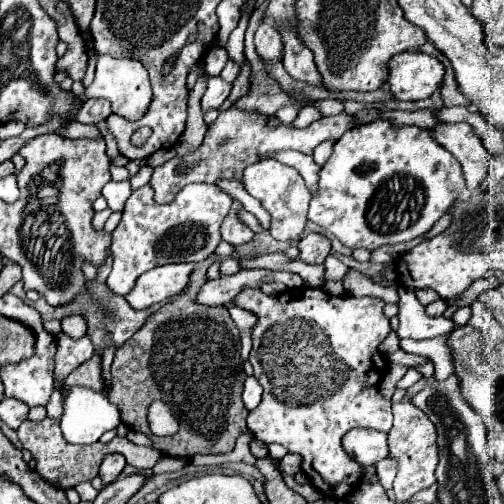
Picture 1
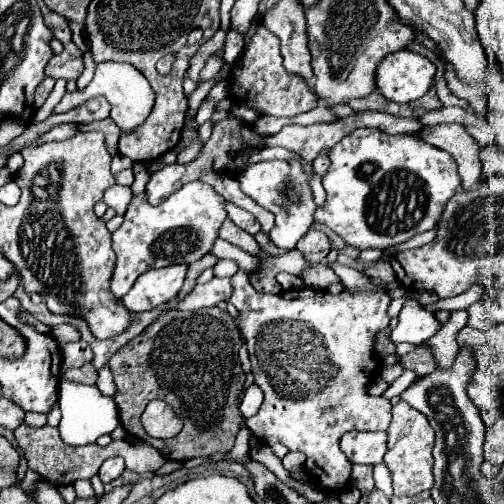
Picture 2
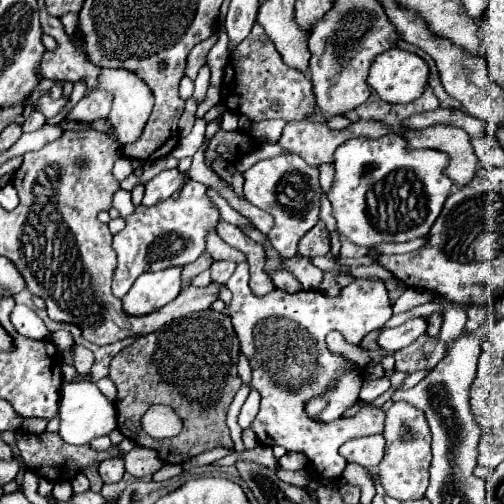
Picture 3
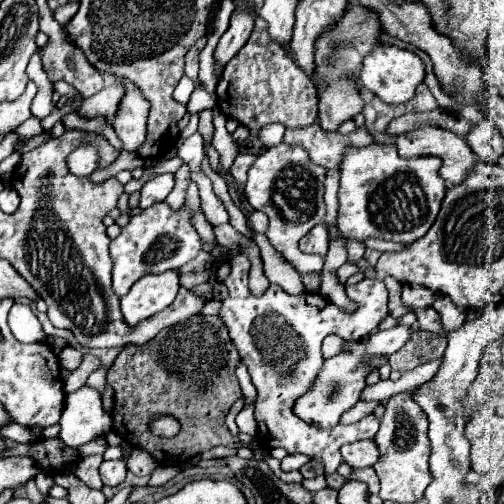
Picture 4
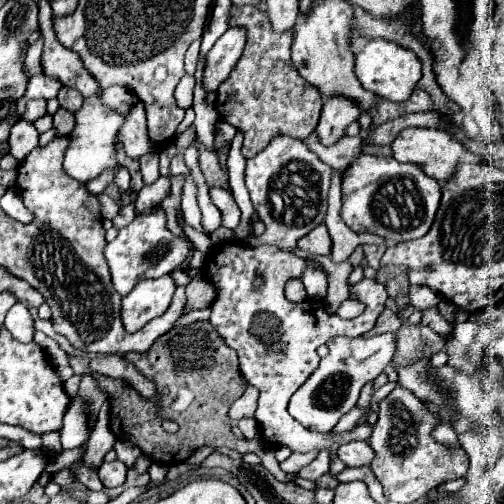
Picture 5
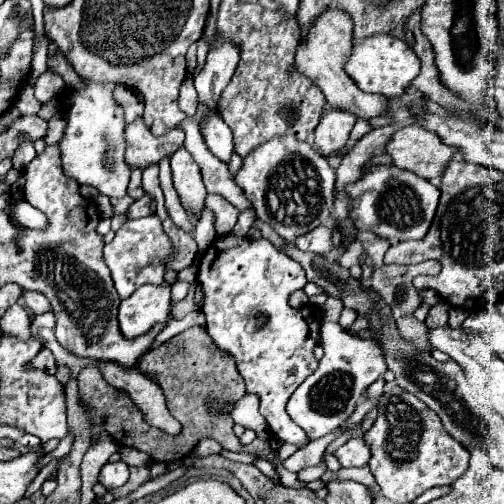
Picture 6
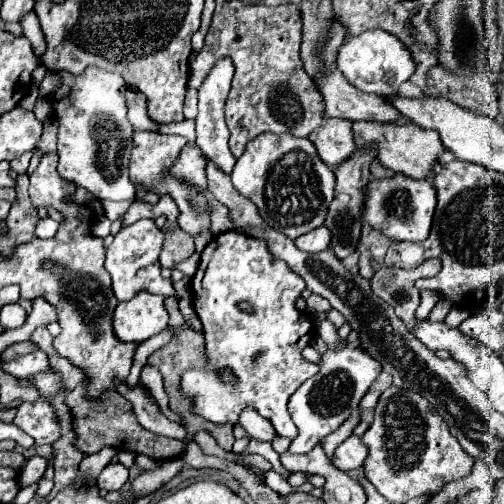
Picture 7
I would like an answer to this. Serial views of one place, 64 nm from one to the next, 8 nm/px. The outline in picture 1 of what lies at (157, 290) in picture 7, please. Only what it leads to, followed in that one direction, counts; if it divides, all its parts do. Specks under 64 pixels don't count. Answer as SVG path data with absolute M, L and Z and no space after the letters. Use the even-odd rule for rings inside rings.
M146 184L132 192L126 200L122 220L112 232L112 272L106 280L108 288L126 296L140 274L172 262L202 262L214 254L220 244L220 224L232 206L232 198L216 184L188 184L174 202L156 204L152 186Z

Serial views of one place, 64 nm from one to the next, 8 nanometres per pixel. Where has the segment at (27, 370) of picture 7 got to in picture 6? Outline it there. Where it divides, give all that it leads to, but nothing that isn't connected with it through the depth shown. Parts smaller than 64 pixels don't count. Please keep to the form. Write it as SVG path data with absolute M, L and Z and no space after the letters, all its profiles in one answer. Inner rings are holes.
M48 348L40 350L40 354L34 360L34 366L42 368L42 370L48 370L50 374L56 374L56 360L54 360L54 356L52 356L52 352Z

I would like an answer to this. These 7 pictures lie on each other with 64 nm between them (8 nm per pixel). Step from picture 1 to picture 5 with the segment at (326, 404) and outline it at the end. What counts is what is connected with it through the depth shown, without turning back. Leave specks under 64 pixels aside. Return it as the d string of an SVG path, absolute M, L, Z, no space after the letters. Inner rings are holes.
M240 242L216 244L214 252L208 254L206 260L206 276L216 288L210 322L218 328L226 344L238 352L242 374L252 386L260 390L256 422L262 428L264 440L272 446L288 446L292 452L328 450L330 460L338 460L338 448L344 442L368 440L374 426L362 422L356 428L340 434L312 432L288 414L288 400L300 388L300 384L304 384L304 380L308 380L308 376L316 370L316 364L320 362L320 356L316 352L318 346L324 344L328 336L358 338L370 332L378 316L386 308L388 292L384 292L384 286L378 280L360 280L350 288L350 294L360 300L366 310L354 320L344 320L338 314L330 314L322 304L324 300L306 298L304 302L290 302L284 296L284 282L292 278L301 279L303 268L303 258L282 252L276 246L248 246ZM258 270L264 276L264 284L260 288L254 288L252 280Z

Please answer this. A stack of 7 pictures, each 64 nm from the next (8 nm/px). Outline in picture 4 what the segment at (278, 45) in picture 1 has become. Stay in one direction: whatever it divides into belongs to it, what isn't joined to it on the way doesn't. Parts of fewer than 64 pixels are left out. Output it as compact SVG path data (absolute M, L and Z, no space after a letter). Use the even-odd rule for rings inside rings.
M256 18L256 26L240 50L224 68L218 82L218 106L228 118L238 120L250 128L250 138L240 146L240 152L258 152L262 148L256 138L258 128L270 122L282 122L284 126L308 126L318 118L316 84L308 80L302 68L288 56L288 52L270 40L266 22Z

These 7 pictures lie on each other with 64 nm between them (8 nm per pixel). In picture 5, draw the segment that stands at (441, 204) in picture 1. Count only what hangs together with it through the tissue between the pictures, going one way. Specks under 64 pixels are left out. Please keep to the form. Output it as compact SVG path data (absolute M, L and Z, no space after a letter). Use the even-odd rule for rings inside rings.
M358 154L352 158L342 178L342 220L356 234L376 234L386 242L406 242L422 238L438 210L442 188L438 180L420 172L416 164L400 164L394 156Z

